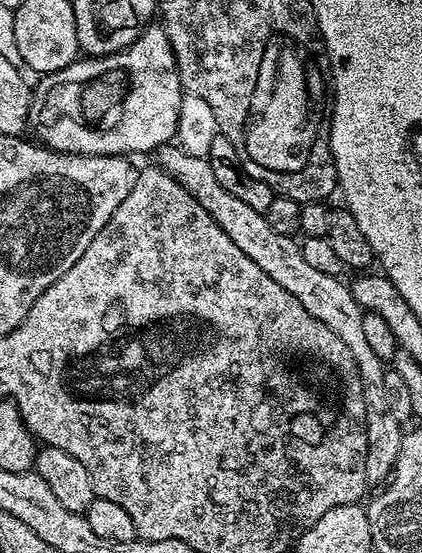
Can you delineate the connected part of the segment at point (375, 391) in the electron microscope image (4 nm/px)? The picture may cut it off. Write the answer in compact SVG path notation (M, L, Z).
M176 145L157 148L155 158L166 173L179 180L183 189L187 189L187 193L191 193L191 197L195 197L195 201L199 201L199 205L203 205L207 213L211 213L219 229L223 229L223 233L227 233L227 237L231 237L231 241L235 241L235 245L239 245L239 249L243 249L243 253L247 253L247 257L251 257L251 261L255 261L255 265L259 265L259 269L263 269L263 273L267 273L271 281L283 285L283 289L287 289L287 293L291 293L291 297L295 297L299 305L303 305L303 309L311 313L311 317L323 321L323 325L327 325L327 329L331 329L331 333L335 333L335 337L339 337L339 341L347 345L347 353L351 353L353 365L359 373L360 397L365 406L369 442L365 477L370 484L384 484L393 473L393 466L401 448L403 425L391 417L391 412L387 409L386 390L383 389L387 363L386 360L375 357L369 342L365 339L363 312L355 301L352 290L346 284L344 287L340 278L327 276L321 270L310 266L301 252L301 243L294 236L275 233L275 229L267 225L262 212L251 209L251 205L246 205L233 194L227 193L227 189L219 185L208 158L191 157L191 153L183 153L183 149Z

